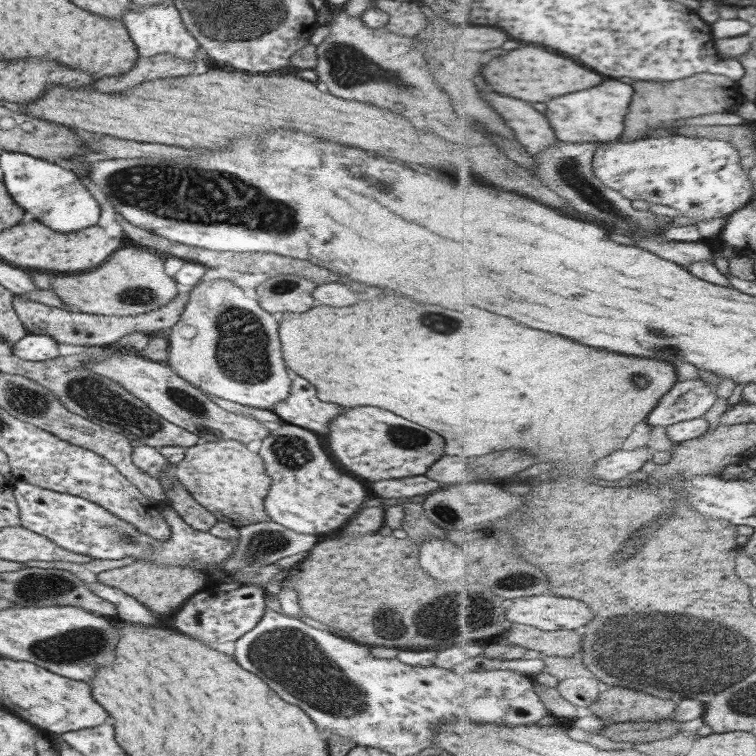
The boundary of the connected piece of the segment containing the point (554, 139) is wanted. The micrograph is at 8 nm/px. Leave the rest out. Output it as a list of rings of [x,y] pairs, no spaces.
[[[486,94],[482,98],[488,101],[496,114],[501,115],[516,134],[516,139],[532,156],[544,152],[559,143],[559,136],[546,113],[538,112],[534,104],[508,98],[502,94]]]

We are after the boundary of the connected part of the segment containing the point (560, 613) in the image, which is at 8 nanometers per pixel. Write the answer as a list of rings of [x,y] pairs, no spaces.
[[[553,593],[516,599],[514,600],[514,605],[507,608],[503,613],[504,617],[514,624],[535,626],[543,631],[577,630],[580,626],[585,627],[588,622],[592,622],[596,618],[596,614],[592,610],[588,610],[584,602],[570,600],[570,598],[560,597]]]

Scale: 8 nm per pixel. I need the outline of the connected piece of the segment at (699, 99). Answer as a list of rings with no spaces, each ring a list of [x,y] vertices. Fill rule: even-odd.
[[[698,74],[688,80],[680,80],[680,82],[636,82],[634,86],[638,92],[636,92],[636,102],[632,104],[632,110],[636,110],[636,114],[632,112],[628,116],[628,130],[624,136],[628,140],[640,140],[640,138],[652,136],[652,132],[656,132],[656,130],[674,128],[674,122],[686,120],[686,118],[730,112],[734,105],[732,99],[734,83],[735,81],[729,77],[710,76],[710,74]],[[638,106],[644,108],[644,110],[640,110],[640,114],[638,114]]]

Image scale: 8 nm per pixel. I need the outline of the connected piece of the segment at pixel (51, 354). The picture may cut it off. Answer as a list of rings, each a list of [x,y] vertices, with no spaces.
[[[27,333],[13,343],[13,354],[27,361],[47,361],[56,358],[58,342],[48,335]]]

